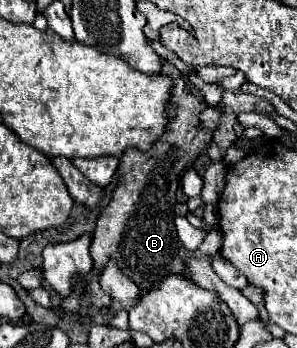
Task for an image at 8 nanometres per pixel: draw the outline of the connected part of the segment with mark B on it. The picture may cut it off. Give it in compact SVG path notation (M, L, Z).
M170 63L162 65L162 73L174 83L166 109L166 131L148 151L136 151L136 147L130 147L122 155L118 167L118 187L114 189L110 205L102 211L96 223L90 245L90 255L98 271L102 271L110 257L116 257L118 265L130 275L130 279L134 279L136 285L142 285L142 291L158 285L168 273L168 267L170 273L184 273L184 259L180 255L180 241L174 227L178 173L182 173L186 165L190 165L208 147L214 135L214 131L202 131L198 127L198 113L206 107L206 103L188 77Z

